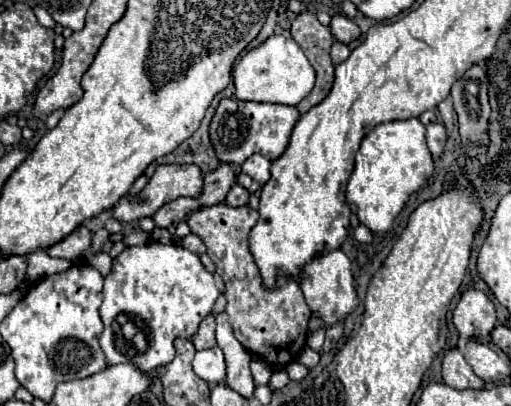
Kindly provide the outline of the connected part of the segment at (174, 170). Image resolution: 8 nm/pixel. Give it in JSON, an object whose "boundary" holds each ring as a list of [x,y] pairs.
{"boundary":[[[184,164],[184,166],[158,166],[150,182],[144,186],[140,194],[126,194],[118,200],[118,204],[112,208],[112,216],[118,222],[134,222],[146,216],[154,216],[164,204],[180,198],[180,196],[198,196],[202,188],[202,172],[194,164]]]}

